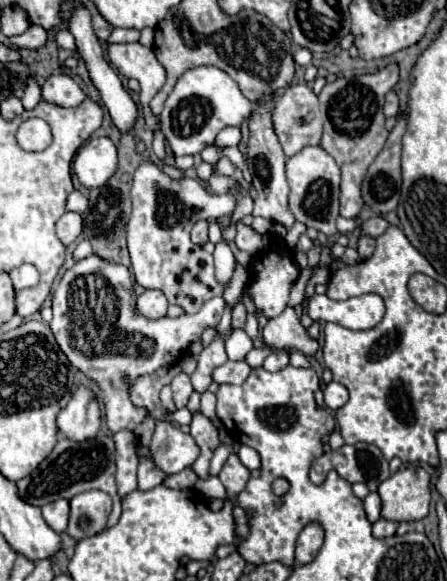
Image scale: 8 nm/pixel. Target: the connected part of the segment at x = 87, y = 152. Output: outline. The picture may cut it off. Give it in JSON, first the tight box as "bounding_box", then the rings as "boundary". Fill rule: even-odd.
{"bounding_box":[74,136,118,188],"boundary":[[[108,136],[90,138],[82,144],[74,158],[74,172],[86,188],[96,188],[108,182],[116,172],[118,152]]]}

